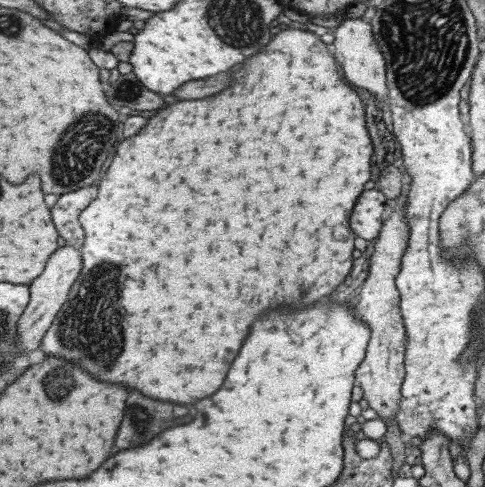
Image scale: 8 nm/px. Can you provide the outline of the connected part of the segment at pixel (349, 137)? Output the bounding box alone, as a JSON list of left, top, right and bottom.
[40,23,372,404]

